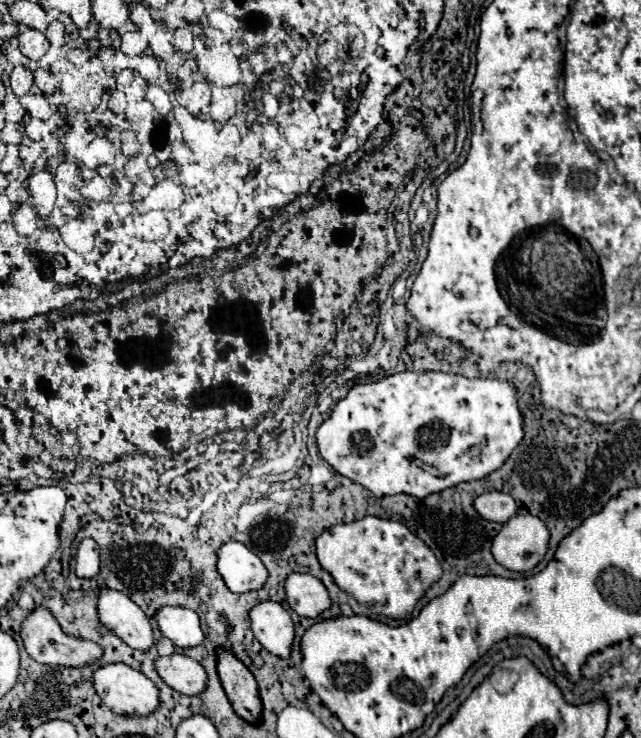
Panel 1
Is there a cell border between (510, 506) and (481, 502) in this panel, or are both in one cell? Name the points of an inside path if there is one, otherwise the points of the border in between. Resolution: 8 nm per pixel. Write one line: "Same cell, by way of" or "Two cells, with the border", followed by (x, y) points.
Same cell, by way of (509, 507)

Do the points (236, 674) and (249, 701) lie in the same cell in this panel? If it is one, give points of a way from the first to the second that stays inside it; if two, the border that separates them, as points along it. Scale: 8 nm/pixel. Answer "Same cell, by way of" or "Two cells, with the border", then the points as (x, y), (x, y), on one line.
Same cell, by way of (243, 687)

